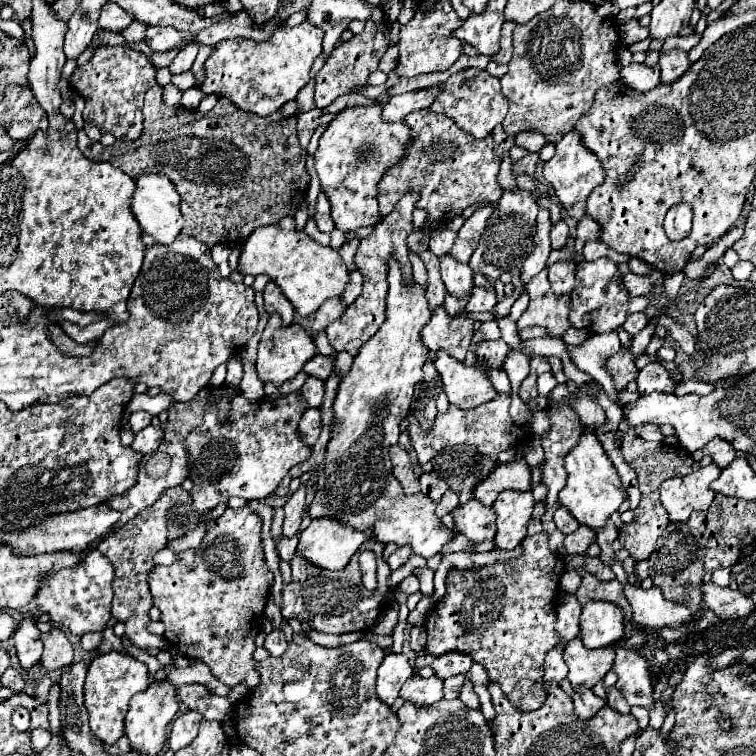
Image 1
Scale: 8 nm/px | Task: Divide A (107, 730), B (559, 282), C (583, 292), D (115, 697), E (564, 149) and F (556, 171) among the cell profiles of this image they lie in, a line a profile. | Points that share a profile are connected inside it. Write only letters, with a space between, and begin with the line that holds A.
A D
B
C
E F

